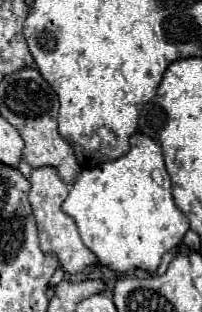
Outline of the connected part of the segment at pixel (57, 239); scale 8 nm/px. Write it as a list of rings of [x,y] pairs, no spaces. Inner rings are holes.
[[[43,166],[43,168],[35,168],[31,172],[31,192],[29,192],[29,202],[31,202],[31,210],[33,210],[33,216],[35,216],[35,222],[37,222],[37,232],[39,232],[39,242],[41,242],[41,250],[45,254],[53,254],[61,268],[67,272],[67,274],[79,274],[83,272],[87,266],[95,264],[97,258],[95,254],[81,242],[79,238],[79,232],[77,232],[77,226],[75,226],[75,220],[71,216],[67,216],[63,210],[61,210],[61,204],[63,200],[67,198],[69,194],[69,186],[59,178],[57,170],[51,168],[51,166]]]

